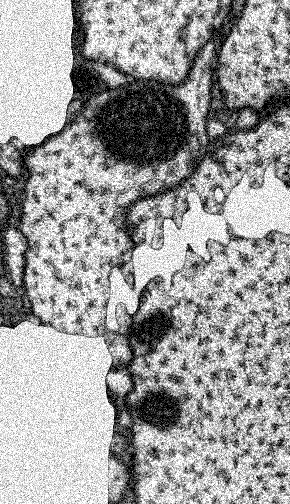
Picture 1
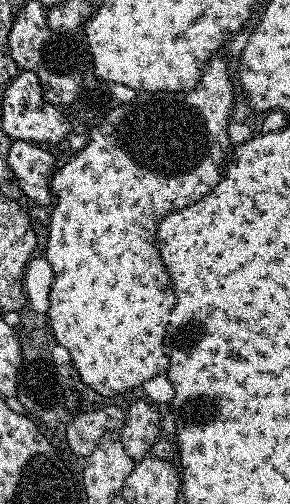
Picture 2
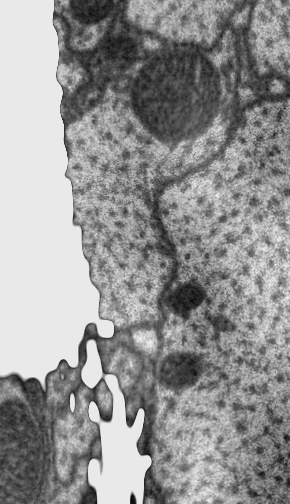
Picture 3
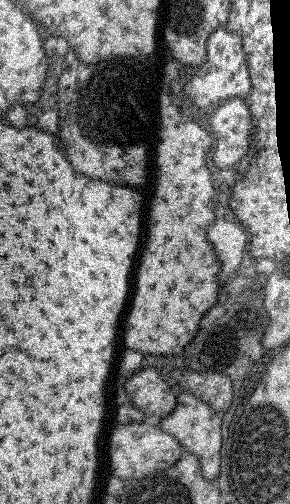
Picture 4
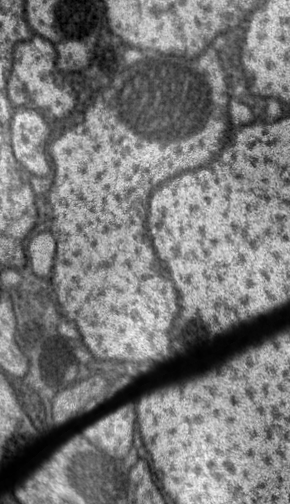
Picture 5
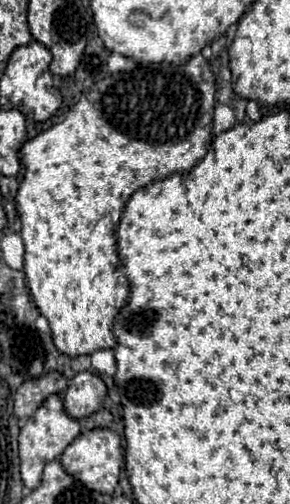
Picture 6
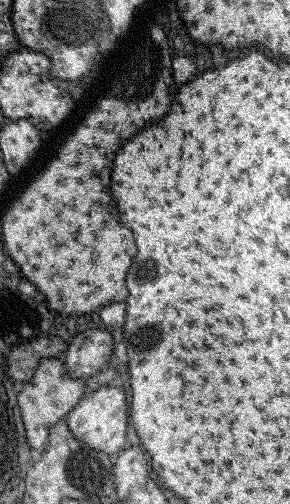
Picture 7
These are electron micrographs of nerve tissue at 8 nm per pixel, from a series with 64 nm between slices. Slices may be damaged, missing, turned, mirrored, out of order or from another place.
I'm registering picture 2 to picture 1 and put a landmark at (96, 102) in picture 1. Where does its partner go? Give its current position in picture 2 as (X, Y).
(112, 119)

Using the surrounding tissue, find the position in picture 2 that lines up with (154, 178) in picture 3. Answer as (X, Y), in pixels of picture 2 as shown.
(154, 211)

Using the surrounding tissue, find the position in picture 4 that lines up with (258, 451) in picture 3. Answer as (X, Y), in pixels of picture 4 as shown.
(58, 474)

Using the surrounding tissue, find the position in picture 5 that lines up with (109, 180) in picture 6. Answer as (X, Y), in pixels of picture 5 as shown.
(131, 181)

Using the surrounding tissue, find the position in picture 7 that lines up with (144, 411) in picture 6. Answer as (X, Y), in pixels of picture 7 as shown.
(146, 357)

